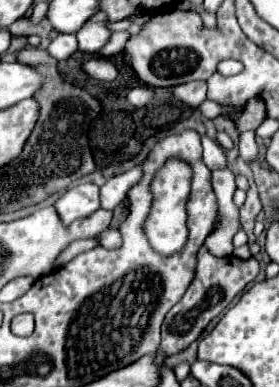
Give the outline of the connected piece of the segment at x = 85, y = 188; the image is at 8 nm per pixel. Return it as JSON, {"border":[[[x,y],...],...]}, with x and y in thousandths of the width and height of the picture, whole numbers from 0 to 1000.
{"border":[[[348,475],[262,481],[197,522],[197,543],[233,584],[247,584],[283,558],[319,558],[348,537],[355,537],[355,481]]]}

